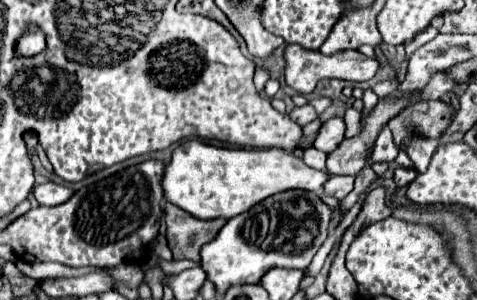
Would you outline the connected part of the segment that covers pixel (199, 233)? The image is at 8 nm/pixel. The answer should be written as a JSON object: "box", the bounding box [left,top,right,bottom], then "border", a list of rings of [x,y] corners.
{"box":[166,203,226,261],"border":[[[166,203],[166,239],[168,247],[174,253],[174,259],[192,259],[200,261],[200,247],[216,237],[216,233],[226,223],[224,219],[200,221],[186,211]]]}

